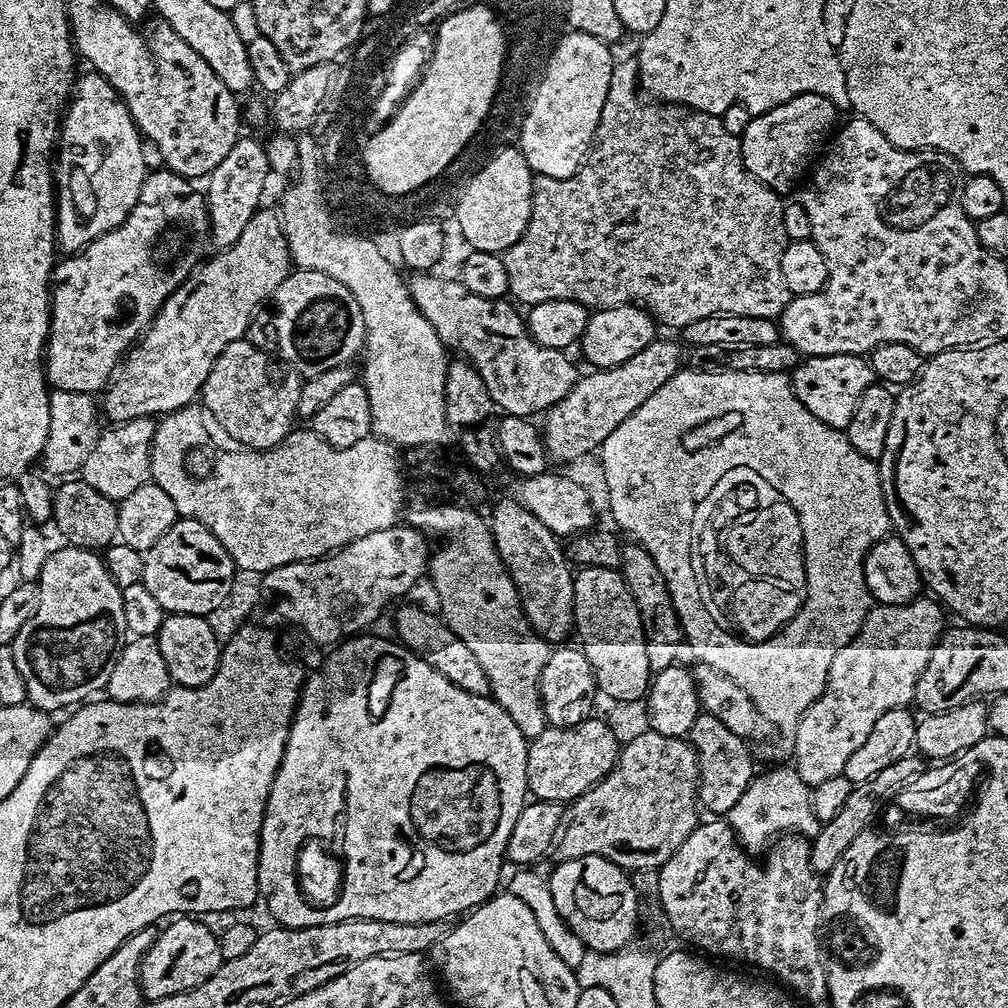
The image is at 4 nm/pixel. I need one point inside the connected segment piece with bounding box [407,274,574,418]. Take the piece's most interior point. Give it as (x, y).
(521, 376)

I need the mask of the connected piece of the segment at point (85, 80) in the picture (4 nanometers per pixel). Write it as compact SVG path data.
M88 70L85 76L77 75L74 80L74 87L70 92L71 99L67 101L66 107L62 113L62 119L58 129L58 155L54 160L54 196L58 201L58 244L61 249L64 248L68 252L75 253L76 240L87 241L89 239L88 232L91 234L103 234L111 232L114 228L119 228L120 223L132 213L132 208L140 201L140 191L144 185L146 169L142 158L142 137L136 130L136 124L132 121L132 115L128 113L128 107L124 105L124 101L117 97L114 89L110 86L110 82L106 82L94 70Z

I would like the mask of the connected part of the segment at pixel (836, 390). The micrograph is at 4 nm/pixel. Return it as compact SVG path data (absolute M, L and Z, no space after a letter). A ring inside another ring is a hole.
M810 356L801 359L790 373L792 392L826 426L837 430L847 429L850 418L854 418L854 406L858 406L858 398L874 382L872 365L864 356Z

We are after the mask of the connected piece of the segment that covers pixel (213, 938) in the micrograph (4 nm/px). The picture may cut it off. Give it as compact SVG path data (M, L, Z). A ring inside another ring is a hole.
M176 918L165 923L159 929L156 941L150 946L148 952L144 953L144 961L140 964L140 991L144 1000L157 1000L158 998L166 998L170 994L190 990L194 986L206 982L206 978L213 976L220 965L224 963L217 933L211 932L206 925L199 924L196 920L199 919Z

